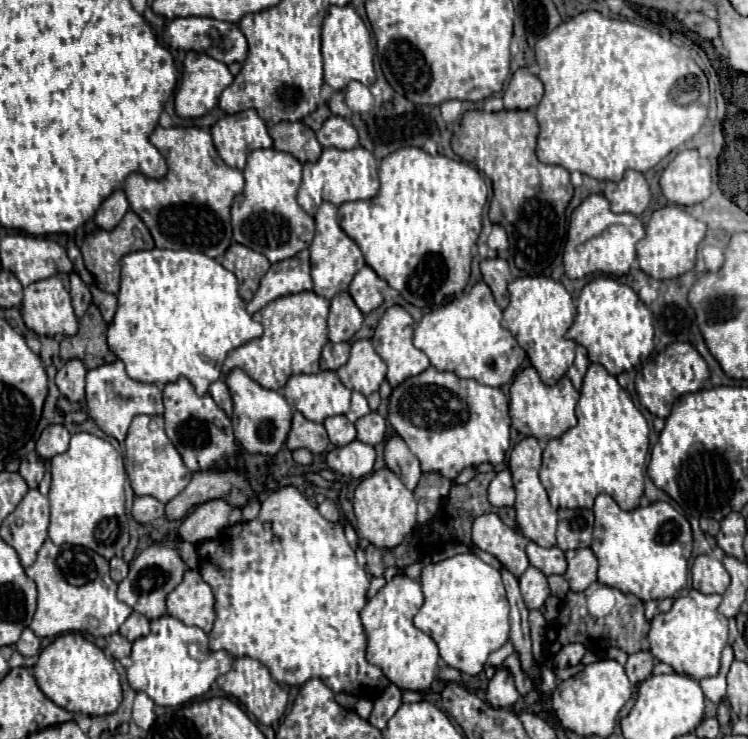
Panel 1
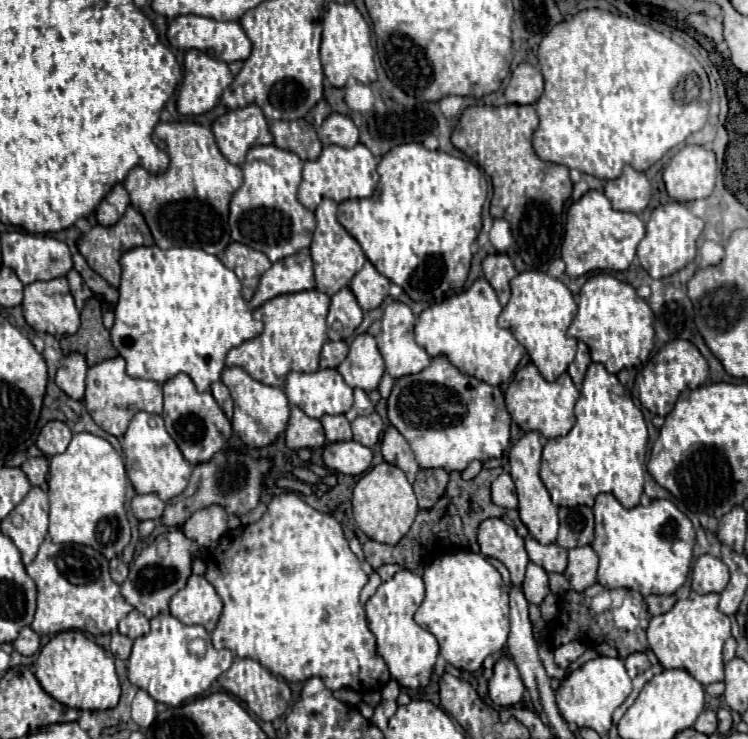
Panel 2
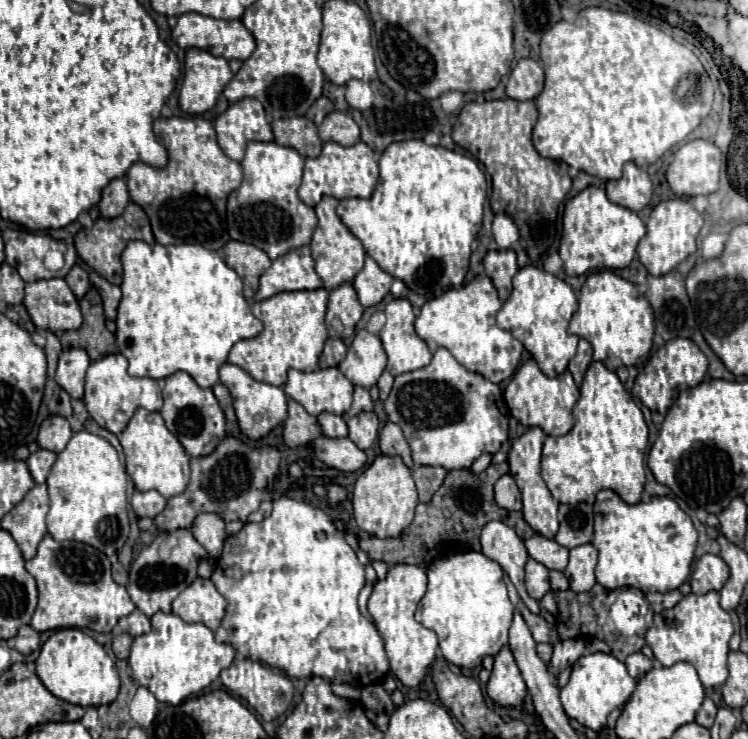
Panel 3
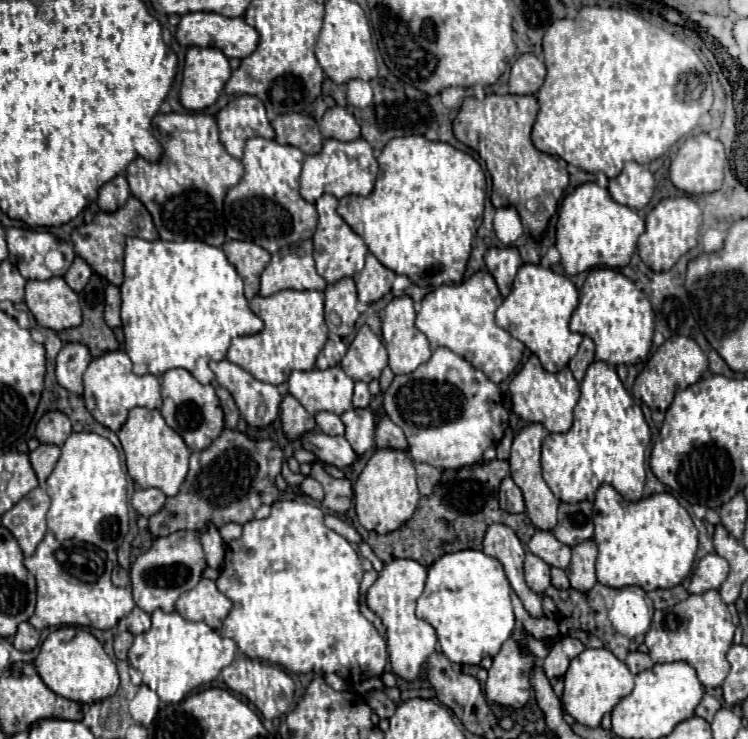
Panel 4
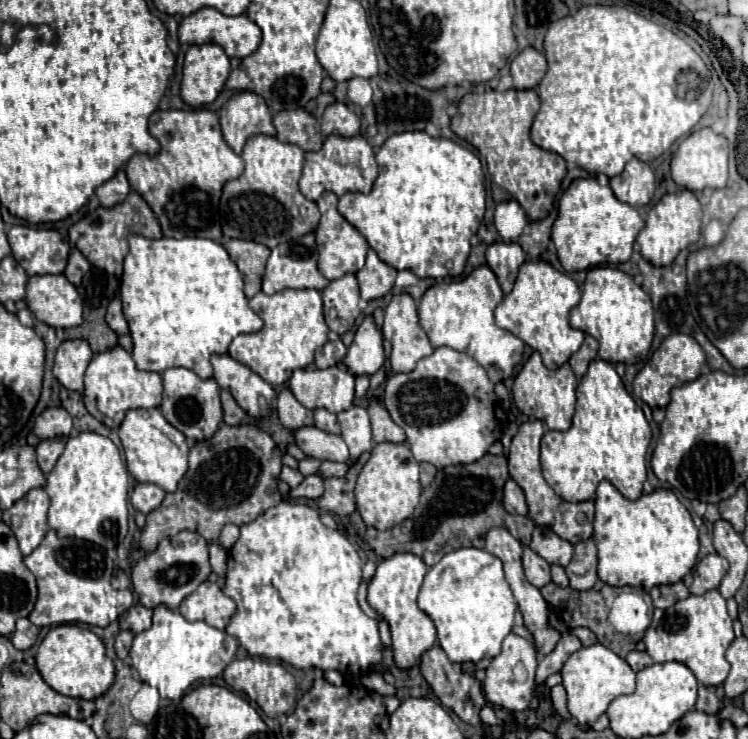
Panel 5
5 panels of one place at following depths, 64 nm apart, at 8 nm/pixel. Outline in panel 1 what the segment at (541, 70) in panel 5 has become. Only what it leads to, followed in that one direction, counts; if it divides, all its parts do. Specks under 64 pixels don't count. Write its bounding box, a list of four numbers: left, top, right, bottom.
[504,68,544,110]

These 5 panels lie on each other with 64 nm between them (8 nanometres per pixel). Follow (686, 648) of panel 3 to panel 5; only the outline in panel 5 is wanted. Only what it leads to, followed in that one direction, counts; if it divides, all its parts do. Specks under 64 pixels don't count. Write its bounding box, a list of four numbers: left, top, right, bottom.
[644,590,732,686]

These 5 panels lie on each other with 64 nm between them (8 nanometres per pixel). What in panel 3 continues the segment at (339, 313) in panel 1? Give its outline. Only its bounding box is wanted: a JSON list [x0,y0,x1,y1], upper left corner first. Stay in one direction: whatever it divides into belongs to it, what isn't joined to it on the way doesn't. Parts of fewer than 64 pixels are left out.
[326,282,362,338]

